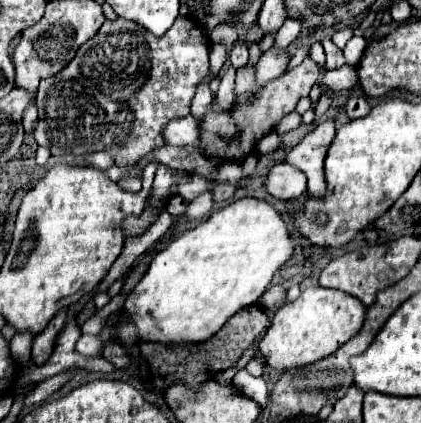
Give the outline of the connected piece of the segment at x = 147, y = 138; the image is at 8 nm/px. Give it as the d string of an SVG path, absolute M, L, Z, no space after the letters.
M118 17L116 21L104 21L100 31L88 39L76 53L76 57L54 77L42 79L36 95L38 123L34 127L34 139L38 145L50 149L52 155L84 155L94 151L108 151L118 167L134 167L142 157L154 149L166 145L162 131L172 119L190 115L190 101L196 87L210 77L208 63L210 41L206 31L194 25L188 17L178 17L172 29L164 37L144 33L136 23Z

